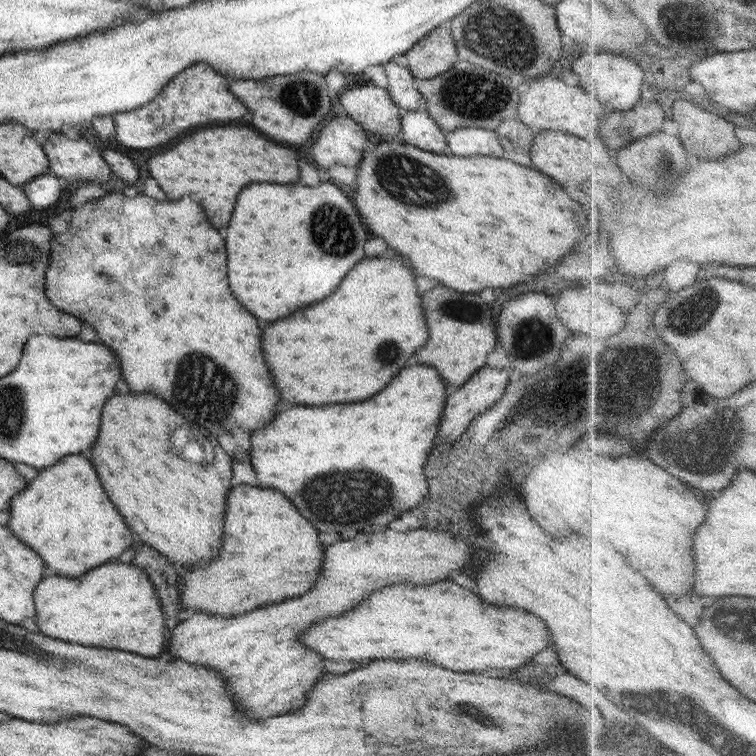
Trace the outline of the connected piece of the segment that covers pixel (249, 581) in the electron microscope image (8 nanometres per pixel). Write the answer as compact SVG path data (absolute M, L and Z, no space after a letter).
M246 484L234 486L226 498L224 534L218 556L206 563L196 563L184 567L184 570L179 569L180 602L184 610L190 609L196 612L208 612L222 618L232 618L250 612L254 608L260 608L264 604L274 604L303 595L312 589L322 571L322 557L324 557L322 550L324 548L318 542L318 530L310 522L306 522L296 508L292 508L292 502L284 498L282 492Z

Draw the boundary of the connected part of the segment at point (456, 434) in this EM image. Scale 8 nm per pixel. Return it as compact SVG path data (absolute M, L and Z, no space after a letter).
M482 367L476 371L473 376L468 379L462 386L455 385L446 386L446 405L442 411L442 419L440 419L440 427L438 433L434 437L434 445L440 444L452 445L466 430L468 424L474 420L480 413L492 407L506 390L506 385L510 382L509 375L513 371L502 370L493 367Z

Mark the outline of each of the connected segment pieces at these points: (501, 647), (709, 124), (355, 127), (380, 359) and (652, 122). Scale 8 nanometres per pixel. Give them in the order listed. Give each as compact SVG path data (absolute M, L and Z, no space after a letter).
M432 582L426 586L400 584L386 586L370 593L356 608L340 614L320 619L302 631L300 642L318 652L328 660L346 660L346 662L362 662L368 664L374 660L406 660L410 656L418 660L428 660L436 666L454 672L482 672L482 670L514 670L524 666L534 658L536 652L548 648L548 630L540 618L516 608L502 608L482 602L474 592L454 584L454 582Z
M678 100L674 104L674 120L680 122L680 136L689 152L714 160L742 148L743 142L737 136L736 124L730 120L688 100Z
M346 115L333 116L320 130L310 156L324 168L341 164L356 167L362 161L368 132Z
M402 256L366 258L348 272L334 294L262 330L260 338L266 366L282 402L326 406L368 400L406 366L406 360L414 356L420 346L426 344L428 326L422 314L422 294L418 292L417 277L404 262Z
M640 101L636 110L612 112L602 126L602 138L615 152L636 141L660 132L666 124L666 110L662 104Z

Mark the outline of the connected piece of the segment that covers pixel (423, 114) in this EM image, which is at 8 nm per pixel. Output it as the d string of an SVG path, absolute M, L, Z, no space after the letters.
M402 110L401 116L402 142L412 146L420 146L422 150L434 154L452 154L448 146L446 135L438 127L428 111Z

